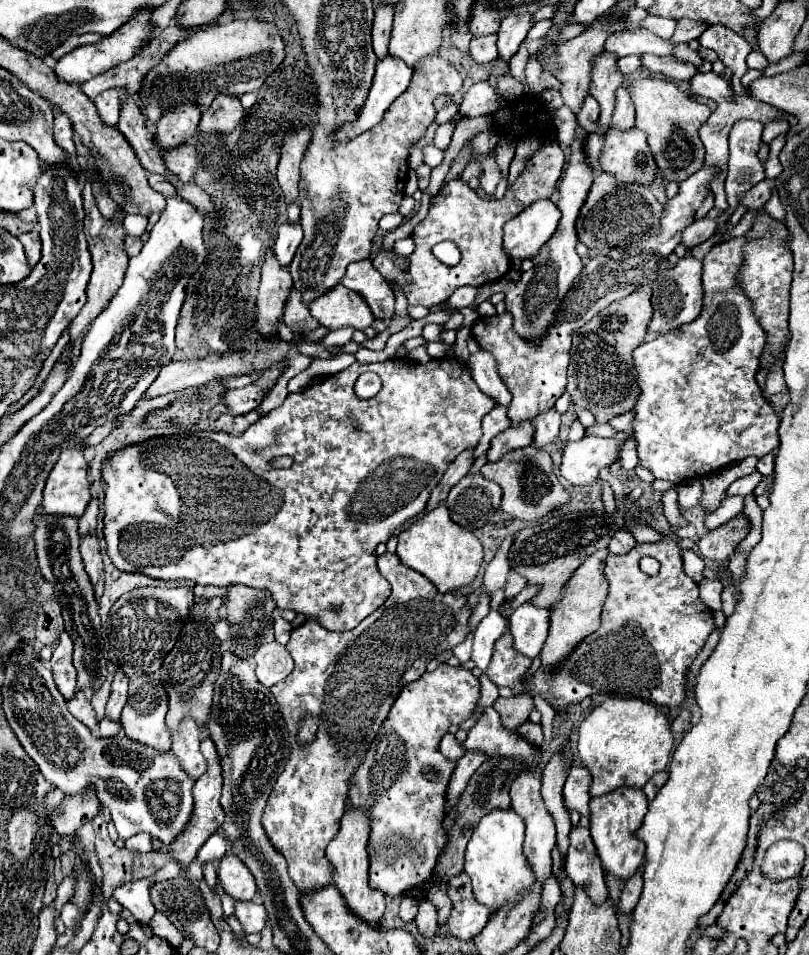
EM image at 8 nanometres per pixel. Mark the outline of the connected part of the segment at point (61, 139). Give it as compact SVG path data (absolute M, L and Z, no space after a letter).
M56 114L54 140L56 140L56 144L60 144L60 148L64 148L68 152L68 156L72 160L76 160L76 146L72 140L72 124L70 124L68 116L64 116L64 114Z

